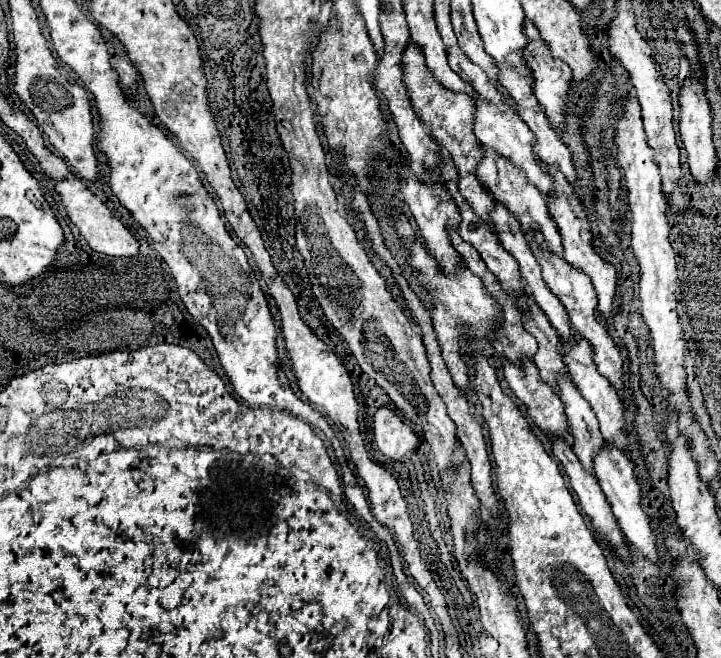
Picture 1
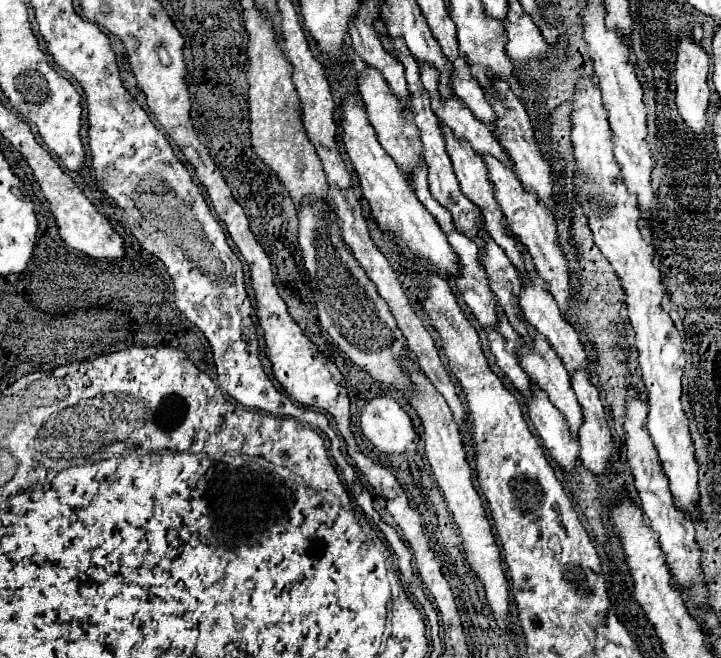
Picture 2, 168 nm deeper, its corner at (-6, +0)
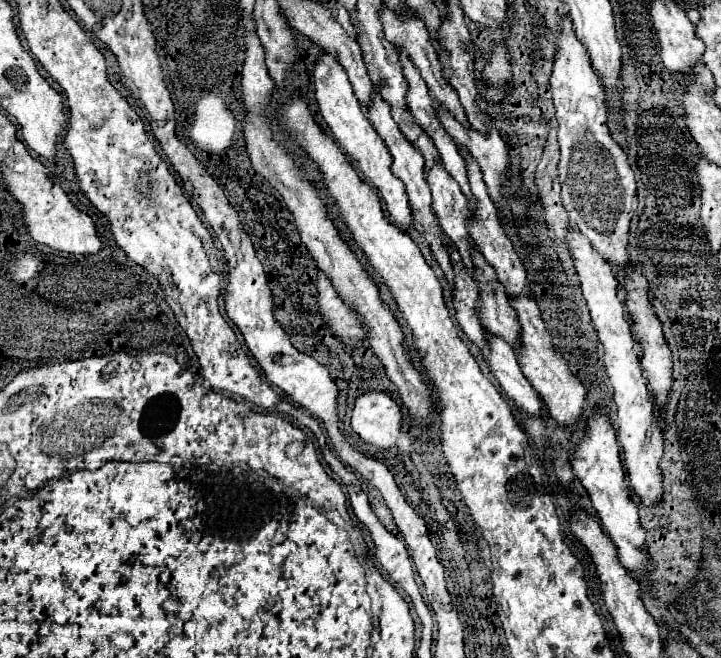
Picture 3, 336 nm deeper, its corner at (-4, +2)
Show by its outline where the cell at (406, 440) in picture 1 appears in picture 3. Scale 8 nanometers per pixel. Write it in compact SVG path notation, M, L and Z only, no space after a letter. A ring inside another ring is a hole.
M384 392L362 394L352 410L352 430L376 448L392 448L402 430L400 406Z

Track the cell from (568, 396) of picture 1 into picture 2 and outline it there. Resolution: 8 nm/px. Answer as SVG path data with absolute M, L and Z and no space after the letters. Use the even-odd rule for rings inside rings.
M526 324L526 328L528 328L528 334L532 336L532 340L534 340L534 346L530 348L530 346L522 344L522 348L520 348L518 354L516 354L518 360L520 360L520 366L524 368L524 372L528 372L528 376L530 376L532 380L536 380L536 384L538 384L542 390L548 392L550 402L564 414L564 418L566 418L566 422L568 422L568 426L570 426L570 432L572 432L574 436L578 436L578 428L580 428L580 424L582 424L582 412L580 412L580 404L576 402L576 396L574 396L574 392L572 392L570 374L566 372L562 360L558 358L558 354L554 352L554 348L548 344L548 340L544 340L544 338L540 336L540 332L536 332L536 328L532 328L532 324Z

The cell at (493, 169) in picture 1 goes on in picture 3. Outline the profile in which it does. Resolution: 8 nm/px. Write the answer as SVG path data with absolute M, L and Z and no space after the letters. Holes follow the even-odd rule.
M384 8L384 10L382 10L382 22L384 22L386 38L388 38L398 50L404 50L404 52L408 54L408 58L414 62L414 66L416 66L418 72L422 74L424 82L428 84L428 90L430 90L430 94L434 96L434 100L436 100L440 106L444 106L464 128L472 128L470 122L468 122L468 118L466 118L466 112L464 112L464 108L462 108L462 104L460 104L458 94L454 92L454 88L448 84L448 80L446 80L444 74L442 74L442 64L440 64L440 60L438 60L438 52L436 52L436 48L432 46L428 34L426 34L426 28L424 28L424 24L422 24L422 20L418 20L418 18L406 18L406 22L402 22L400 18L394 16L392 10L386 10L386 8Z

